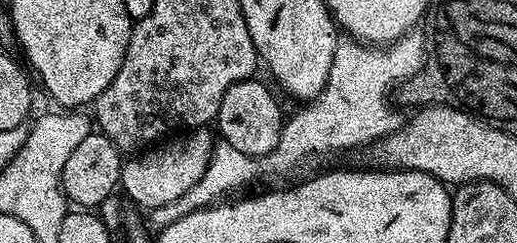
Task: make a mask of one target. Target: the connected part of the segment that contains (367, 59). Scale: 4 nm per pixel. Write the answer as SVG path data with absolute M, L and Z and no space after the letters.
M413 31L399 37L395 43L384 47L369 47L355 39L337 40L334 63L330 67L328 86L313 101L307 102L284 123L278 147L264 157L247 157L234 151L230 143L220 139L215 142L205 174L181 198L167 203L168 221L174 223L196 209L211 206L223 193L240 189L263 173L288 173L296 169L307 157L324 157L327 153L344 153L359 145L371 146L381 137L389 137L398 128L396 113L388 106L388 92L424 67L426 37Z

